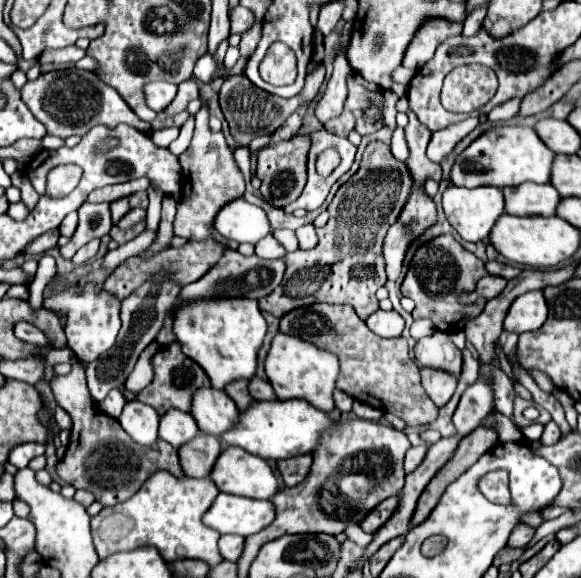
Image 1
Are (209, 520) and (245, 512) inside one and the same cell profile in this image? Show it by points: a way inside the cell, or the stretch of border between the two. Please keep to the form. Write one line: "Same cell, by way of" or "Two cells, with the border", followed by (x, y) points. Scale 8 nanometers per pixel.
Same cell, by way of (227, 511)

